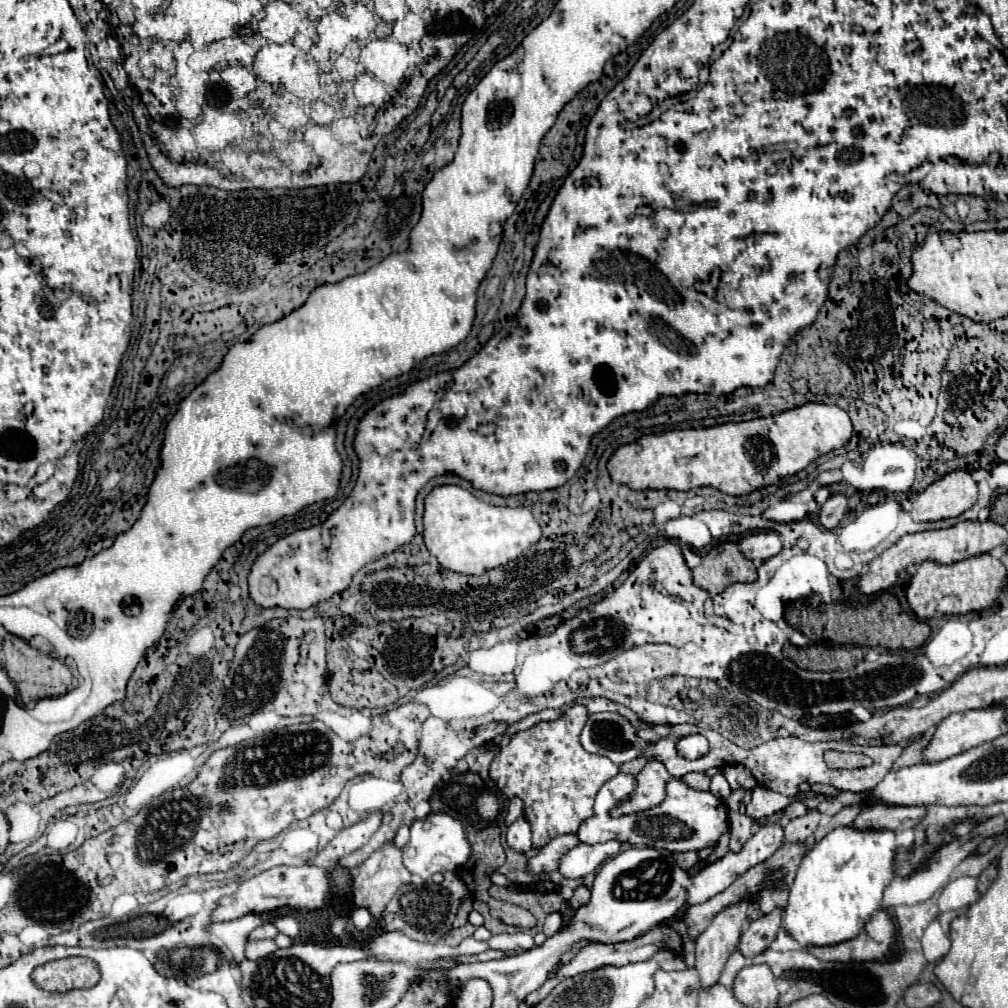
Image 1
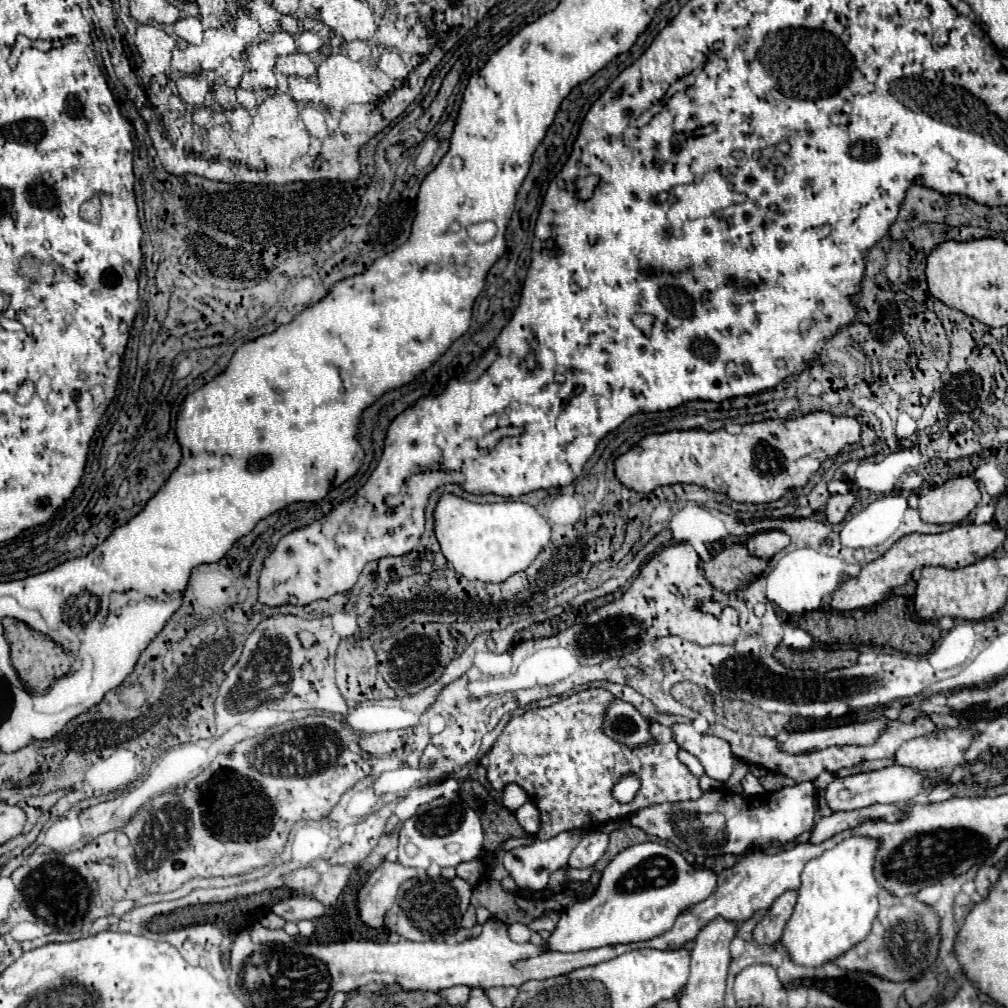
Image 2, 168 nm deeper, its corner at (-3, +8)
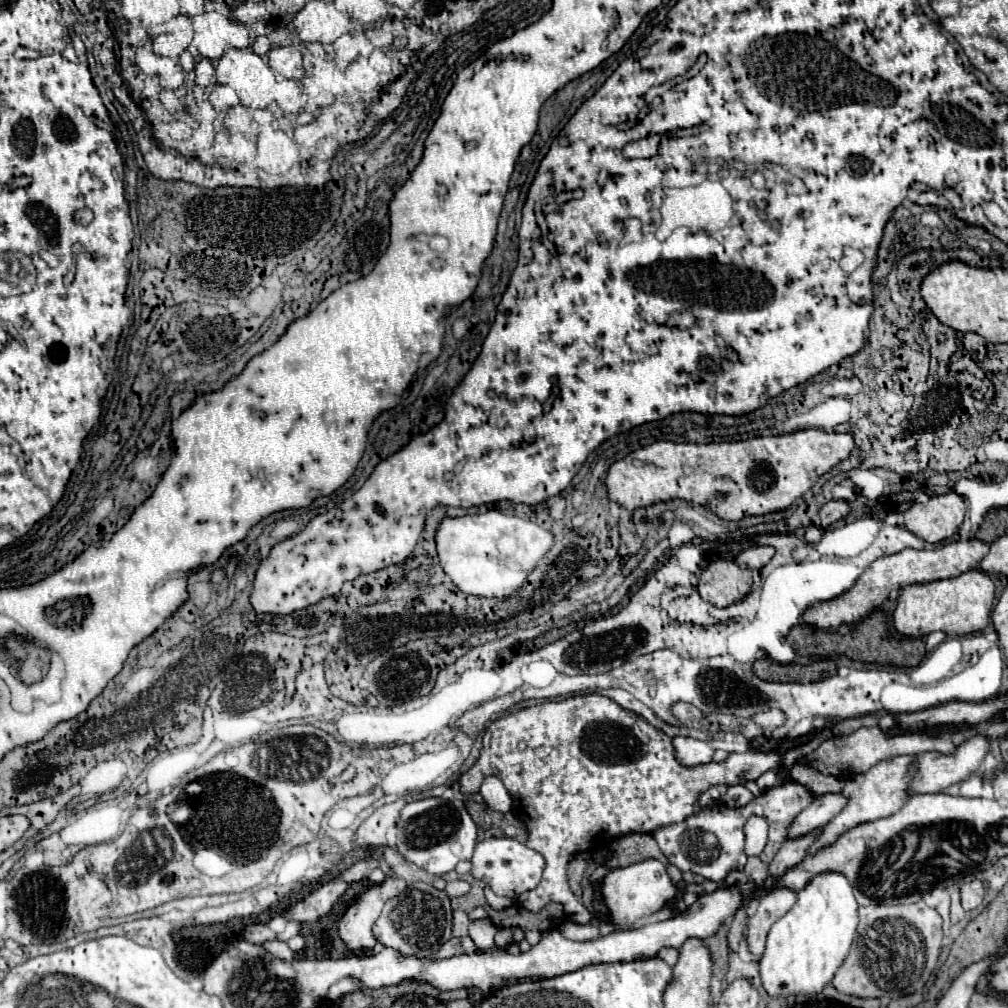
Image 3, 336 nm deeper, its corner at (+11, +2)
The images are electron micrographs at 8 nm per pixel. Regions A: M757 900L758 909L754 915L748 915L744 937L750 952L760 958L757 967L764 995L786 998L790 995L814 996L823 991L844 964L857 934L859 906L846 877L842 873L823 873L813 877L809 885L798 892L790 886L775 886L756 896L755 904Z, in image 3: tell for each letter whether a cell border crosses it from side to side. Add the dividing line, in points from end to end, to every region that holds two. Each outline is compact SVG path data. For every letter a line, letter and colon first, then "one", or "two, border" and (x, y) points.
A: two, border (797, 892), (794, 904), (767, 932), (761, 958)

